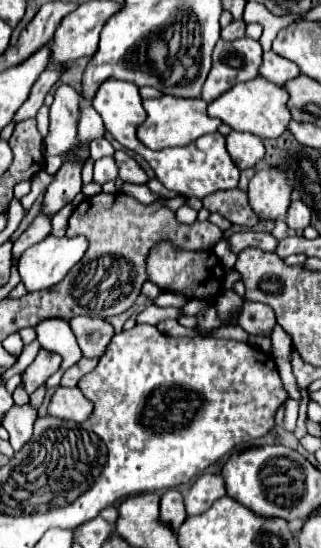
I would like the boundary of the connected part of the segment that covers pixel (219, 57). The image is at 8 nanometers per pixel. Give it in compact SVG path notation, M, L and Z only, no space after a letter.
M248 36L240 40L218 40L212 52L212 70L204 82L202 98L206 102L216 100L228 88L238 82L246 82L258 76L262 46Z

